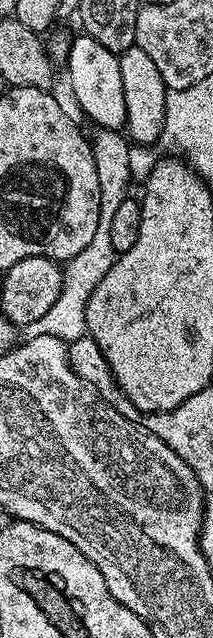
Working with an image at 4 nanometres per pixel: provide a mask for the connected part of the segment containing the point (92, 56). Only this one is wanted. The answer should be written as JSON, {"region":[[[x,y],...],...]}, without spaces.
{"region":[[[81,33],[72,38],[66,69],[72,94],[80,110],[101,130],[123,131],[126,126],[126,95],[122,93],[122,68],[118,54],[104,48],[90,35]]]}

